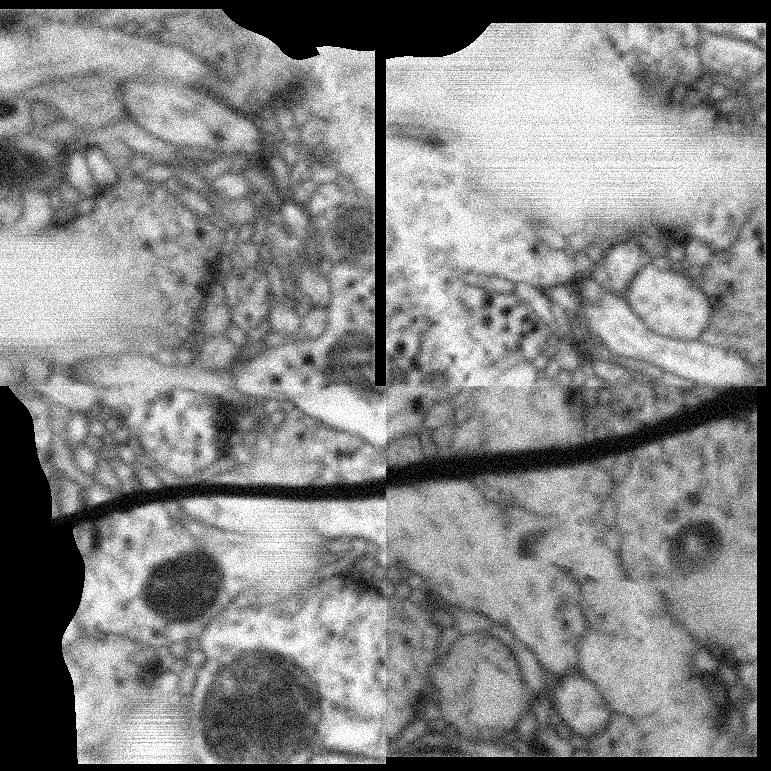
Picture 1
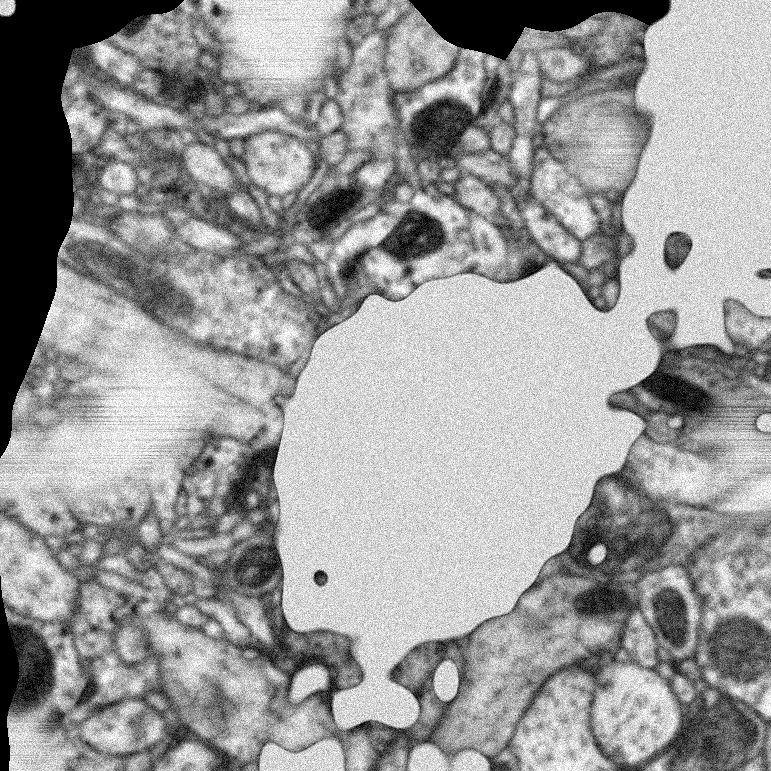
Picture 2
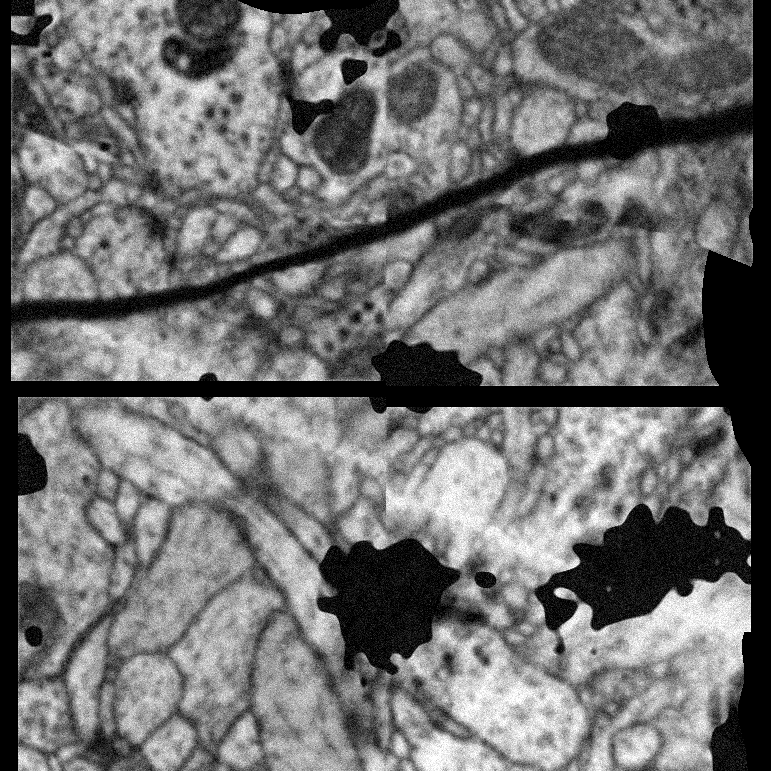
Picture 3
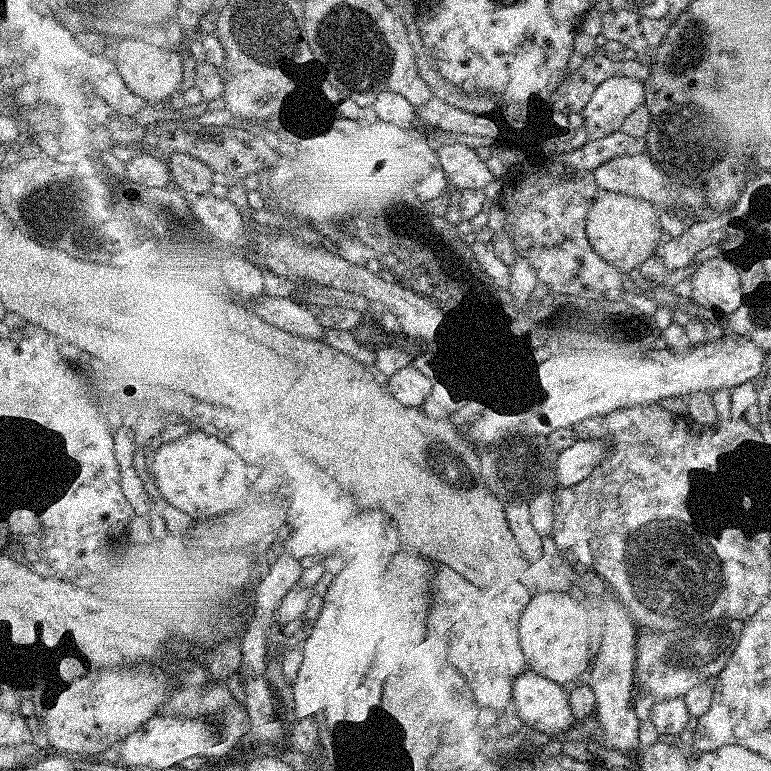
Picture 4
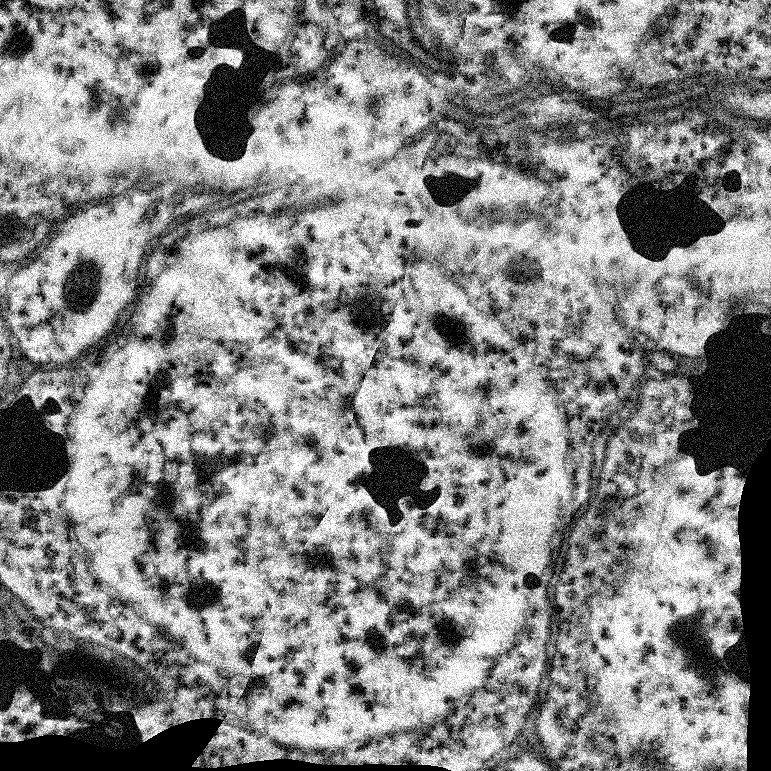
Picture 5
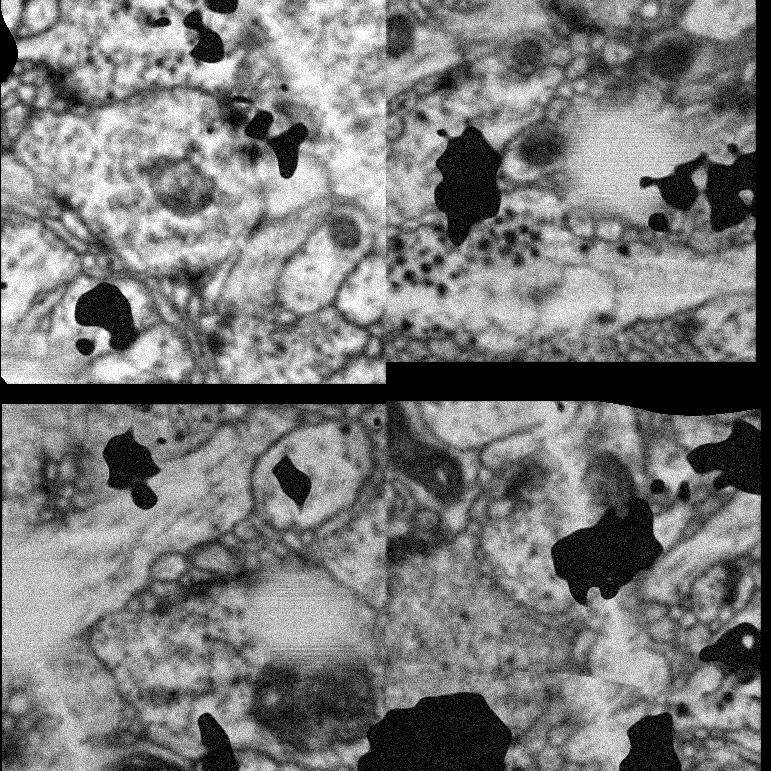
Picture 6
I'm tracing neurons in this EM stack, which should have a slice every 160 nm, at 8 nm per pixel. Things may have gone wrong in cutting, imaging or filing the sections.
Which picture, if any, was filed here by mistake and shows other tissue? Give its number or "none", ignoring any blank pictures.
5

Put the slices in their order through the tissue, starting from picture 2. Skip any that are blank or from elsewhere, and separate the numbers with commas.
2, 4, 3, 1, 6

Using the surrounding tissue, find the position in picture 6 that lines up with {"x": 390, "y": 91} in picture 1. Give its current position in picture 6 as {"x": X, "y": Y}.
{"x": 476, "y": 31}

